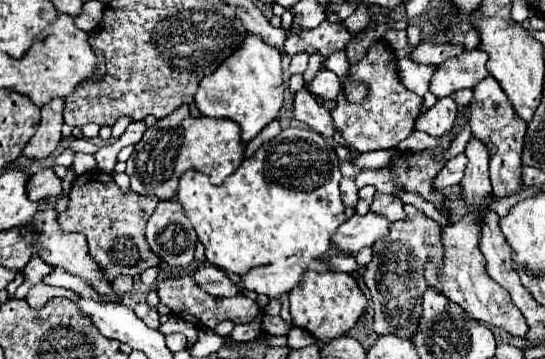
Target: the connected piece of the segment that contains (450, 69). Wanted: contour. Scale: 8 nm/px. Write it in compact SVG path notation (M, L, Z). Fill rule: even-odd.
M477 48L463 52L461 56L449 58L441 66L437 66L431 80L431 92L437 98L443 98L449 96L451 92L473 88L485 76L489 76L485 64L487 64L487 56Z

